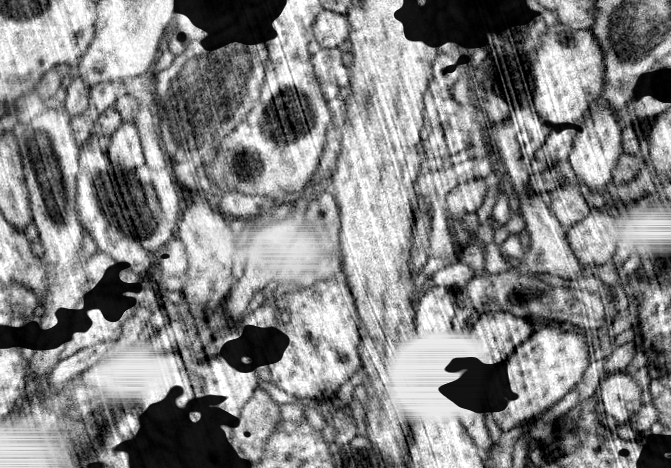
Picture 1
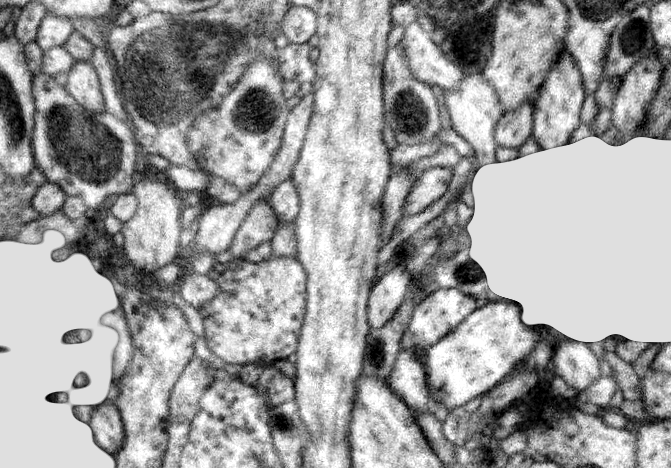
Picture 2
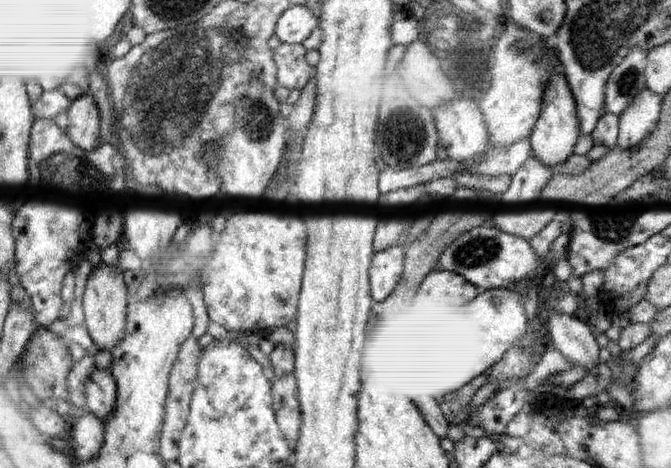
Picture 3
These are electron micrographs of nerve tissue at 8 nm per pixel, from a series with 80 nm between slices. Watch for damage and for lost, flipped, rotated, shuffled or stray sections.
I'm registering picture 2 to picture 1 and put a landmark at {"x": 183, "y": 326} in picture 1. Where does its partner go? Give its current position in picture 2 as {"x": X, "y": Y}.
{"x": 122, "y": 271}

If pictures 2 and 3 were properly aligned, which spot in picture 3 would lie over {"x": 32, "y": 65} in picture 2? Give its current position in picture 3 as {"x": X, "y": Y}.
{"x": 33, "y": 112}

